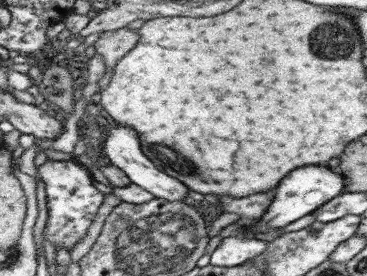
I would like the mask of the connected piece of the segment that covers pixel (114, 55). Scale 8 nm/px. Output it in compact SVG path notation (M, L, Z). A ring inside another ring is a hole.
M123 27L119 30L105 31L96 39L93 43L93 49L95 53L102 55L105 65L103 74L97 81L98 91L106 87L115 64L135 45L136 41L139 41L139 37L136 31Z

